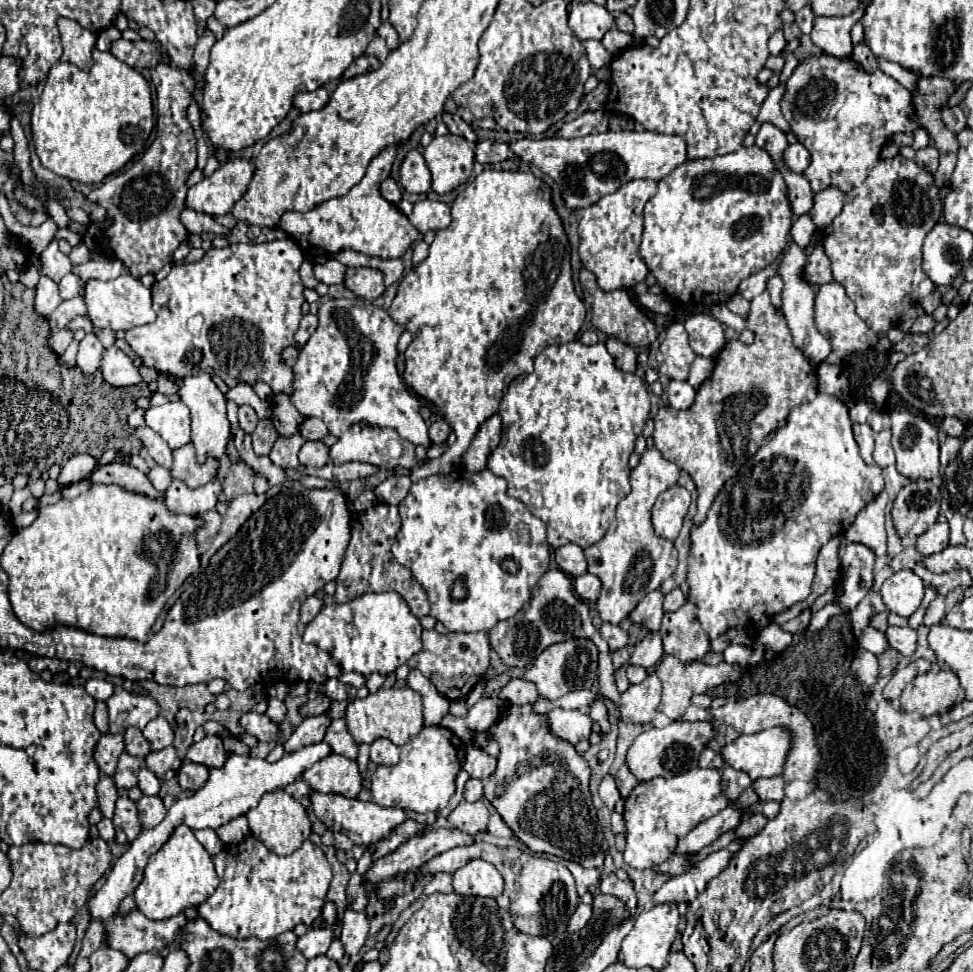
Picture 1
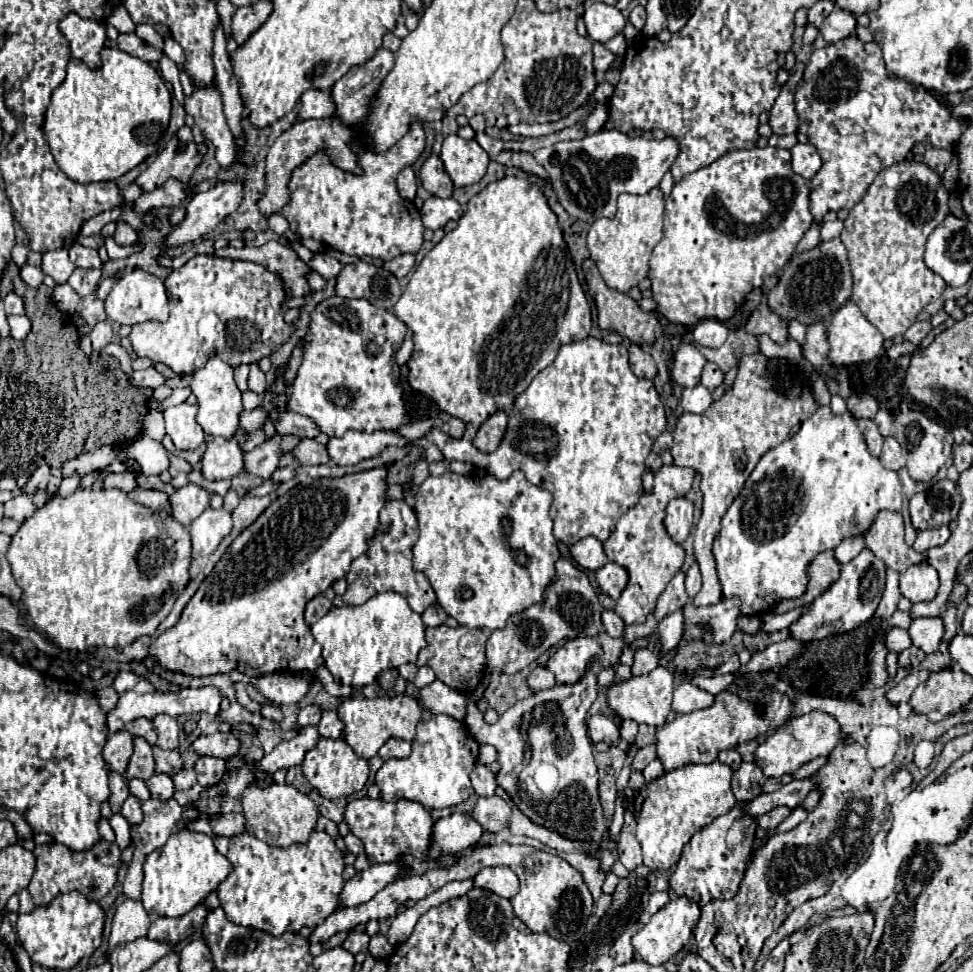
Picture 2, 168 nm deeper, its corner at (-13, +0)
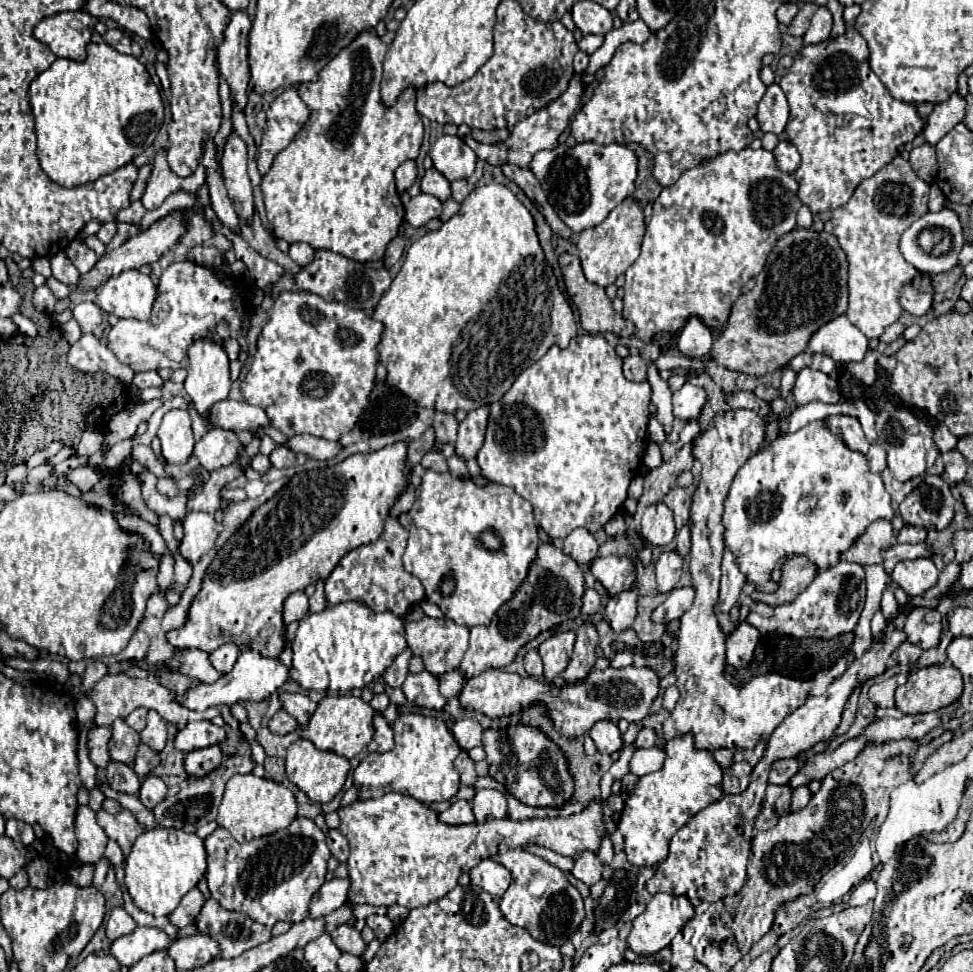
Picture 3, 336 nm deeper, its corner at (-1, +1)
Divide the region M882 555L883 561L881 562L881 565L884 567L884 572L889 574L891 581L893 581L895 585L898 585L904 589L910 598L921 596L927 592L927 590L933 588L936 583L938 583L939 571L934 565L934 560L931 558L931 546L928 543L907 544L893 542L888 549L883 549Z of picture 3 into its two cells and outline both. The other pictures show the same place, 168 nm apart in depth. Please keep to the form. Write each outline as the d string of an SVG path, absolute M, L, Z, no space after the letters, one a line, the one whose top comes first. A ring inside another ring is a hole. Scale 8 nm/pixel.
M893 542L888 549L882 551L884 572L891 575L893 568L904 559L931 557L931 546L928 543L907 544Z
M931 557L904 559L896 564L891 581L906 591L908 597L921 596L938 583L939 571Z

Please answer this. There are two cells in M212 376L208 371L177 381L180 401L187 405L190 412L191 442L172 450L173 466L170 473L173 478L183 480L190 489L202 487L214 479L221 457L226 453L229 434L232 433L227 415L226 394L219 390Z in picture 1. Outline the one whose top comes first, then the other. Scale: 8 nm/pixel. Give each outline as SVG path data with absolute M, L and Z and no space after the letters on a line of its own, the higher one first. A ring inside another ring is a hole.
M201 372L197 375L183 377L178 380L178 394L187 405L190 412L191 442L195 445L199 463L204 463L207 457L221 460L226 453L227 442L230 440L231 425L227 415L226 394L219 390L212 379L211 372Z
M192 442L172 450L172 457L171 476L183 480L190 489L202 487L212 481L220 467L220 460L215 457L207 457L204 463L199 463Z

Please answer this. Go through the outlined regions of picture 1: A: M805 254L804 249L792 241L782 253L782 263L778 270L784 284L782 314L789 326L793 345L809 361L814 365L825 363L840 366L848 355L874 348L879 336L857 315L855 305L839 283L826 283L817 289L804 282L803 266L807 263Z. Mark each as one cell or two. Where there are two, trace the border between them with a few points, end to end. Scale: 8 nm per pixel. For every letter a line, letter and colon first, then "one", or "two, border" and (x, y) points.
A: two, border (817, 289), (813, 299), (813, 321), (816, 328), (830, 343), (830, 351), (822, 362)

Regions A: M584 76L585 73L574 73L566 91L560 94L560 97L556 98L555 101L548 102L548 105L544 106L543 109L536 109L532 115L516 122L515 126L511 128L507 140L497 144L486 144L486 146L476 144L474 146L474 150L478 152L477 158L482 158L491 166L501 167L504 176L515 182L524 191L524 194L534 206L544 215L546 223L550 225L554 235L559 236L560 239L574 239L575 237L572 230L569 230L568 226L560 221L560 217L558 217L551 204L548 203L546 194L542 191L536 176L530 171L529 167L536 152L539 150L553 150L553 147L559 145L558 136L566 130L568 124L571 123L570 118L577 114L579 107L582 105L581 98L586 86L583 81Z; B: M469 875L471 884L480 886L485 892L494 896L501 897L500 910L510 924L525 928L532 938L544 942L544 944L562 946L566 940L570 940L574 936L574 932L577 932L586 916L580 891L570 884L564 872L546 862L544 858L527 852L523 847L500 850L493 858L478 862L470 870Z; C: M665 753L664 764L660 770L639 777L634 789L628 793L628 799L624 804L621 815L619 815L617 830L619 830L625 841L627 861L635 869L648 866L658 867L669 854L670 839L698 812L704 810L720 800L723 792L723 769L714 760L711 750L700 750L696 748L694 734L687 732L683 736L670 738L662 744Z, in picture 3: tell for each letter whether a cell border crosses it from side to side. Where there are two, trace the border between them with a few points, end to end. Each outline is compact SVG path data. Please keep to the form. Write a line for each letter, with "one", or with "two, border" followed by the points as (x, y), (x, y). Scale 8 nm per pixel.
A: two, border (501, 167), (505, 162), (528, 167)
B: two, border (490, 859), (501, 863), (511, 875), (511, 881), (501, 897)
C: one

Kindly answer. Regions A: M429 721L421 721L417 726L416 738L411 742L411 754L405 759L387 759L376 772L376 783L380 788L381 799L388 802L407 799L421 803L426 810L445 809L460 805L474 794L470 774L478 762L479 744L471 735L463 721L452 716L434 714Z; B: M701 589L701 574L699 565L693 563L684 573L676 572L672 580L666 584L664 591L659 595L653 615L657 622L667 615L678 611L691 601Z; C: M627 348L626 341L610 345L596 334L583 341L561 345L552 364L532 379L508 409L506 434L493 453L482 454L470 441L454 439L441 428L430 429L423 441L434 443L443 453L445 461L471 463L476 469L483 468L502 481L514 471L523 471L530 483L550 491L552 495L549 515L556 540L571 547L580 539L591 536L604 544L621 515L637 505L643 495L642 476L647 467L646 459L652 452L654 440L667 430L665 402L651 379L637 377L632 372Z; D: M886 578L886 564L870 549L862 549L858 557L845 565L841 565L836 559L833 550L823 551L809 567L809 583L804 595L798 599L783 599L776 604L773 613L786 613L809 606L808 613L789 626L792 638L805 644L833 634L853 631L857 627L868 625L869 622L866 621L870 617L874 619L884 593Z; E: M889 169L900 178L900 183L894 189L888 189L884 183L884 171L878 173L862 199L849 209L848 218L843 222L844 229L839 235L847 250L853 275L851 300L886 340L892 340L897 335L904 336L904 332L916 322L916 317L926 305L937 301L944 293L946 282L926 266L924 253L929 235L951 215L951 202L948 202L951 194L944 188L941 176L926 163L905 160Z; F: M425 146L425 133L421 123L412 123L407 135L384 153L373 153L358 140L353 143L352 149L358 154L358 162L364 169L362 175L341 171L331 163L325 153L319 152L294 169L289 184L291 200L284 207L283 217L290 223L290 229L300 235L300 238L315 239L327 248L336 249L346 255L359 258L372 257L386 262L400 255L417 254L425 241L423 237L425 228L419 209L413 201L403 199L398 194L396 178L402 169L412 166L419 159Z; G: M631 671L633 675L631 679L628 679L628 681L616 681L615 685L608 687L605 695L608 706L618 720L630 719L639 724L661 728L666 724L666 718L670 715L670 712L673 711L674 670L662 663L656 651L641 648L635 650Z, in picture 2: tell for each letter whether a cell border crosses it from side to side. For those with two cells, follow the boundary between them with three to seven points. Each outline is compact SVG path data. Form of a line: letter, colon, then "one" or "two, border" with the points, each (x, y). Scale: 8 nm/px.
A: one
B: two, border (685, 573), (684, 587), (690, 600)
C: one
D: two, border (841, 565), (837, 579), (808, 605)
E: one
F: one
G: two, border (662, 664), (646, 674), (633, 676)

